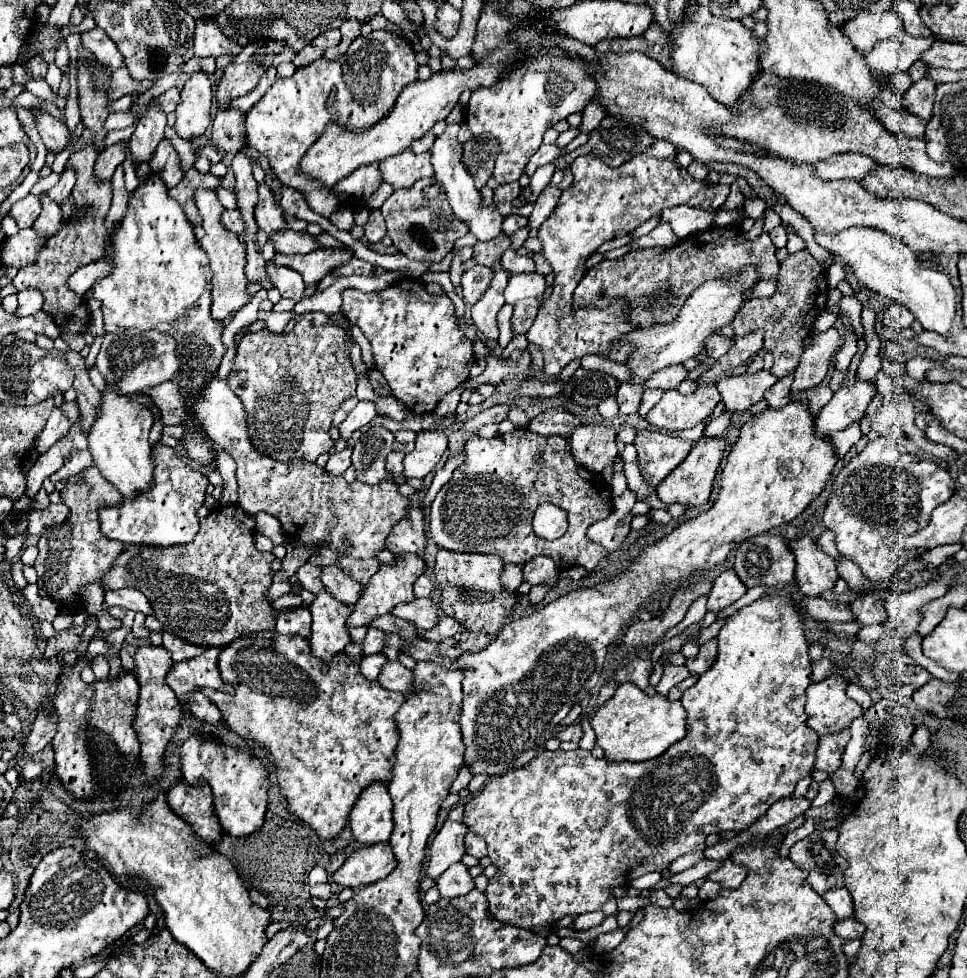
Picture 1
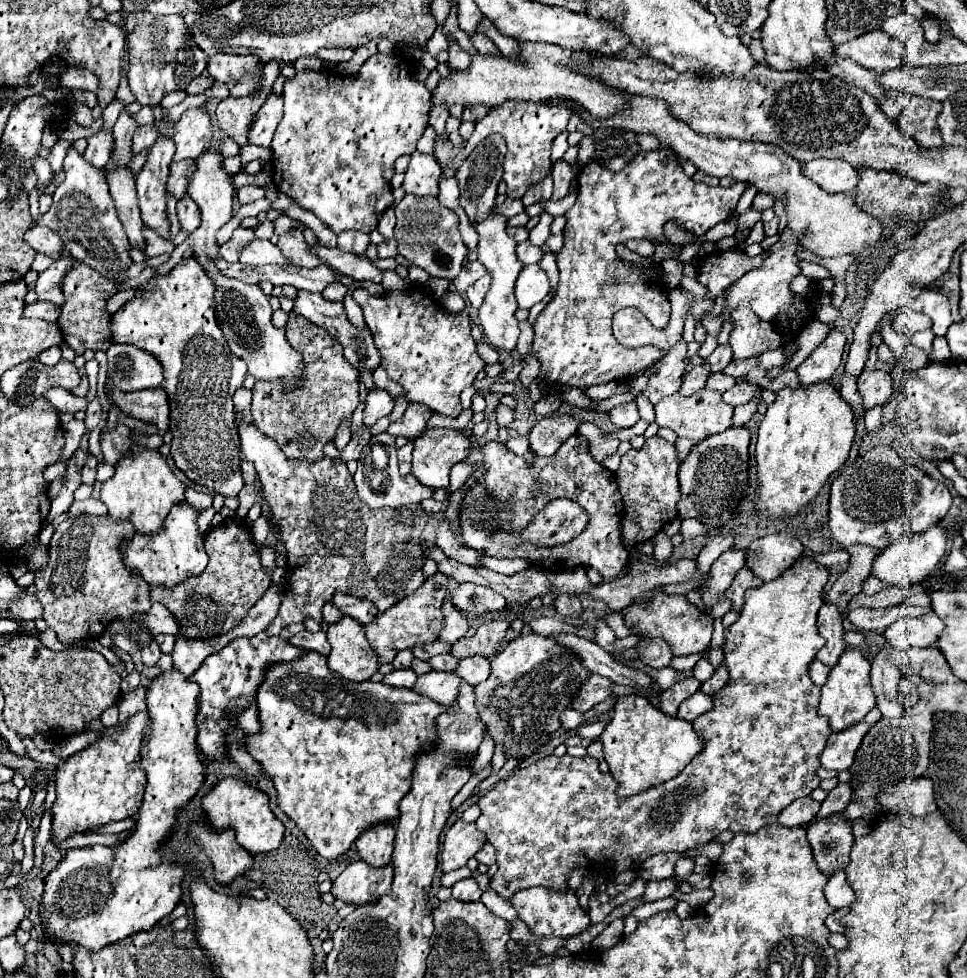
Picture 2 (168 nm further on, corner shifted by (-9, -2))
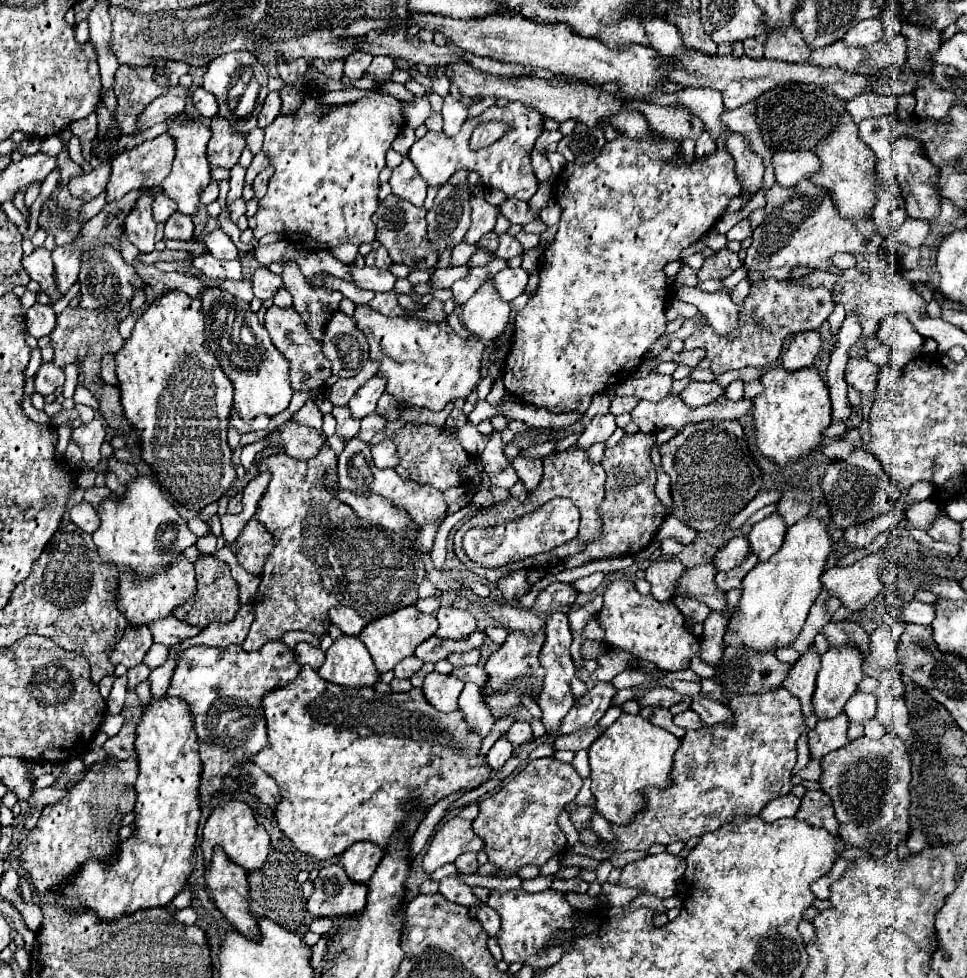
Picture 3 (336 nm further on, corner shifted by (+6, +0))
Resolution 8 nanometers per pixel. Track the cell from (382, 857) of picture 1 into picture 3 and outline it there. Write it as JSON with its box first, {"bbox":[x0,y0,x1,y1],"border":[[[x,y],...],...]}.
{"bbox":[306,865,366,917],"border":[[[328,865],[320,869],[314,879],[314,893],[310,895],[306,909],[312,917],[354,915],[366,905],[366,887],[348,881],[348,875],[340,865]]]}

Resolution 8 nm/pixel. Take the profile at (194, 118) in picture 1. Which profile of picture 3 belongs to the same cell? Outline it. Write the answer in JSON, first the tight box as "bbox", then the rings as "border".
{"bbox":[106,135,176,203],"border":[[[160,135],[154,141],[144,141],[144,143],[136,145],[134,149],[120,153],[120,157],[116,157],[116,161],[110,163],[112,171],[110,171],[110,181],[106,187],[106,203],[124,197],[128,191],[142,189],[142,185],[144,187],[160,187],[160,183],[168,175],[168,169],[172,167],[174,151],[176,151],[176,145],[172,145],[172,137]]]}

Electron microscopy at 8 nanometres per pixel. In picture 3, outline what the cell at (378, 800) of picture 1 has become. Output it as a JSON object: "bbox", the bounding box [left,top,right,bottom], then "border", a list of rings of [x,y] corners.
{"bbox":[342,841,384,885],"border":[[[362,841],[362,843],[350,845],[350,849],[346,849],[342,853],[342,865],[344,865],[344,871],[350,877],[350,881],[368,885],[374,871],[378,869],[382,857],[384,857],[384,849],[368,843],[368,841]]]}

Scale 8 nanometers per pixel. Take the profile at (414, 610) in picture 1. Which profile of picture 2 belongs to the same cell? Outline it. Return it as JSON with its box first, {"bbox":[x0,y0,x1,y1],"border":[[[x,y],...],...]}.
{"bbox":[439,599,469,643],"border":[[[445,599],[443,603],[443,617],[445,617],[445,627],[439,631],[439,639],[445,643],[455,643],[459,637],[463,637],[469,629],[467,617],[455,609],[455,605]]]}

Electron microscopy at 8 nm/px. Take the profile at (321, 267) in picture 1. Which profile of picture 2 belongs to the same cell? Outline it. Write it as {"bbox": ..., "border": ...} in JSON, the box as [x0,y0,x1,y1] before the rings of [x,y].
{"bbox":[239,239,289,267],"border":[[[255,239],[253,243],[249,243],[241,255],[239,255],[239,261],[245,263],[245,265],[277,265],[277,267],[287,267],[289,265],[289,259],[285,259],[279,251],[277,245],[273,245],[271,241],[259,241]]]}

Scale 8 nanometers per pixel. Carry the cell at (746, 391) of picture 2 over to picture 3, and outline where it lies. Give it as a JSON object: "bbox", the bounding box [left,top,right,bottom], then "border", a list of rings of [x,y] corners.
{"bbox":[678,381,724,407],"border":[[[694,381],[678,397],[686,405],[690,405],[690,407],[702,407],[702,405],[712,403],[722,393],[724,393],[722,387],[716,385],[716,383],[700,383],[700,381]]]}

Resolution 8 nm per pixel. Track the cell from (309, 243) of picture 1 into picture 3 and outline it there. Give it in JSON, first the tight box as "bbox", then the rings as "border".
{"bbox":[350,265,396,293],"border":[[[350,265],[350,271],[354,277],[354,283],[362,289],[370,289],[374,293],[386,293],[386,291],[394,289],[396,277],[390,271],[380,271],[380,269],[372,269],[372,267],[358,269],[354,265]]]}

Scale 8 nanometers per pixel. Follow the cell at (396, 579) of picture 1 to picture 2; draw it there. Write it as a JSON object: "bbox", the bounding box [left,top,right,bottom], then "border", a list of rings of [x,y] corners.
{"bbox":[365,573,447,663],"border":[[[435,573],[435,575],[427,577],[415,593],[399,599],[399,603],[395,603],[387,611],[379,613],[371,623],[367,623],[365,637],[371,645],[371,649],[379,655],[379,661],[391,663],[391,659],[395,657],[395,651],[411,649],[415,643],[421,643],[421,641],[423,643],[435,641],[439,635],[439,627],[443,627],[441,603],[445,597],[447,597],[447,575]]]}

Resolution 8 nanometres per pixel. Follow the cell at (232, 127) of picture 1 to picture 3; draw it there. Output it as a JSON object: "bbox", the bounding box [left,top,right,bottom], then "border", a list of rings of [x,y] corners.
{"bbox":[258,93,282,129],"border":[[[268,93],[264,107],[260,111],[260,117],[258,117],[258,127],[262,127],[262,129],[268,127],[280,115],[280,107],[282,107],[280,93]]]}

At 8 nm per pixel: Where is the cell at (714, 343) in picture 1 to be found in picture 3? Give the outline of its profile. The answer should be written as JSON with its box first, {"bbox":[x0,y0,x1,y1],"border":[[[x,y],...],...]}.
{"bbox":[660,349,704,367],"border":[[[692,349],[692,351],[682,351],[682,353],[668,353],[664,351],[660,361],[674,361],[676,365],[686,365],[686,367],[698,367],[698,363],[704,359],[704,349]]]}

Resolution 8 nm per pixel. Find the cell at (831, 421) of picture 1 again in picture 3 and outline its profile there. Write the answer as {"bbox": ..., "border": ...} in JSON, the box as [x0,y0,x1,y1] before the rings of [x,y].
{"bbox":[846,357,880,393],"border":[[[854,357],[846,365],[846,381],[860,393],[874,393],[878,383],[878,373],[880,367],[868,361],[866,357]]]}

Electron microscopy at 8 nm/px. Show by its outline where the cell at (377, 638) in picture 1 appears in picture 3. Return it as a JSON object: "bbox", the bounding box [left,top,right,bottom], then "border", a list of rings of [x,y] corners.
{"bbox":[394,657,424,679],"border":[[[408,657],[408,659],[400,661],[400,665],[396,665],[394,675],[396,675],[398,679],[410,679],[416,671],[422,669],[422,665],[424,665],[424,661],[420,661],[418,657]]]}

